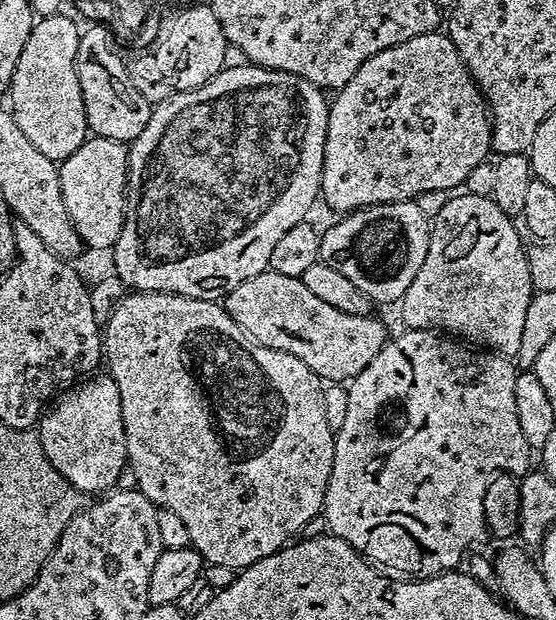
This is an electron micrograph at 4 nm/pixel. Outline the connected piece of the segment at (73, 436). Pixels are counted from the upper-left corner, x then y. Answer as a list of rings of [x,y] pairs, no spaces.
[[[87,377],[69,387],[43,413],[36,427],[38,439],[44,448],[44,456],[50,461],[52,468],[56,468],[56,472],[60,472],[60,476],[64,476],[64,480],[69,486],[75,486],[86,496],[89,494],[94,494],[90,496],[98,496],[103,492],[113,491],[119,485],[123,470],[128,466],[126,441],[124,440],[124,416],[120,412],[120,388],[116,388],[114,378],[98,377]]]

